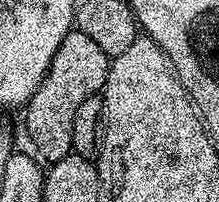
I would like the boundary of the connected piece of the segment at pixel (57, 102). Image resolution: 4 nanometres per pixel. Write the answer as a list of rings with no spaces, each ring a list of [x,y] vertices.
[[[77,28],[69,30],[64,40],[60,40],[60,48],[56,48],[56,56],[52,56],[52,64],[47,68],[44,80],[24,107],[26,130],[30,133],[31,144],[38,149],[36,154],[39,159],[47,163],[59,162],[64,156],[72,153],[72,124],[76,121],[76,108],[80,108],[84,100],[95,97],[105,86],[111,61],[111,58],[90,37],[84,36],[84,32],[80,32]]]

